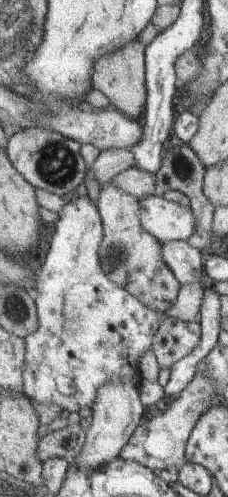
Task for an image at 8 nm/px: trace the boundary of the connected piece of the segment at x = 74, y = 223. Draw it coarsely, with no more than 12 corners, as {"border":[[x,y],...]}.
{"border":[[87,195],[59,212],[24,394],[64,414],[142,380],[167,316],[105,274]]}

